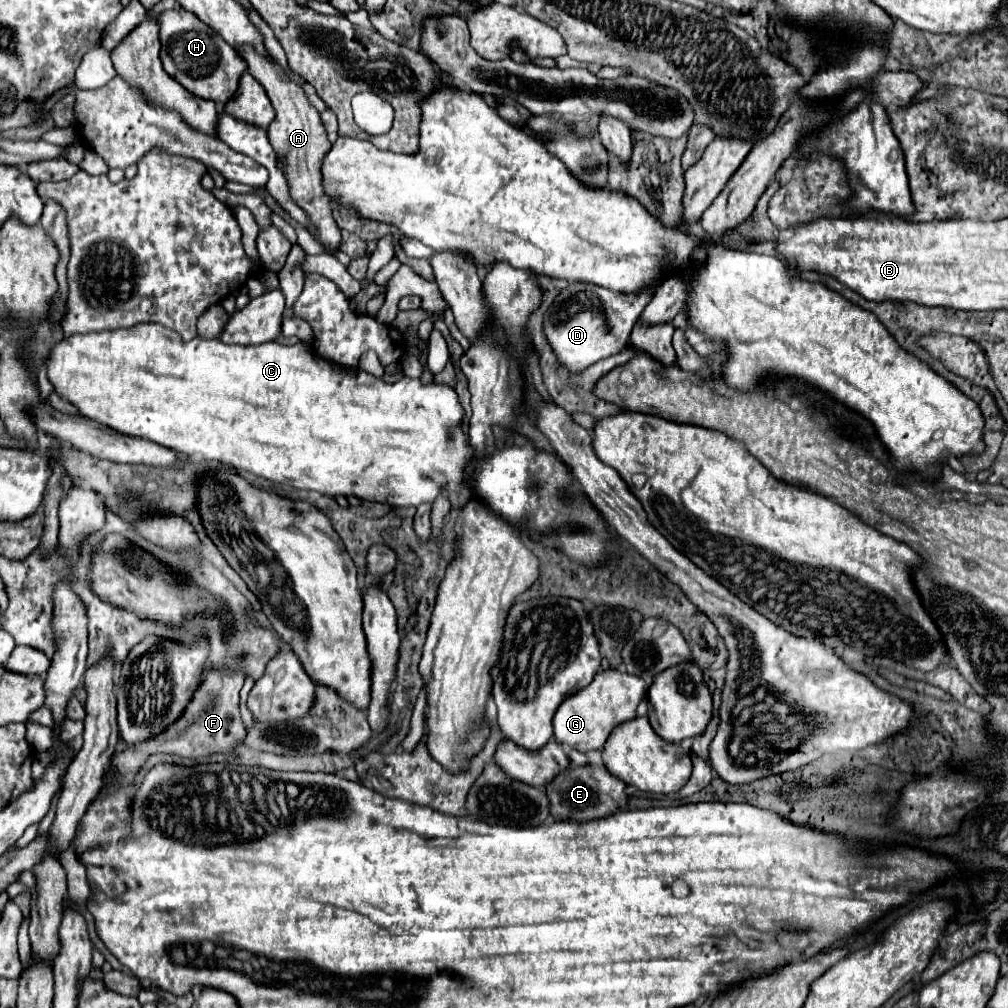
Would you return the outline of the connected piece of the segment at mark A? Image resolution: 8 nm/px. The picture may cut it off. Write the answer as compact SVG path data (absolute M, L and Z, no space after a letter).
M244 50L244 60L248 62L250 74L264 86L264 90L276 110L276 118L268 126L268 138L270 138L272 148L276 150L276 164L286 178L290 198L296 202L296 206L300 206L308 214L310 222L316 226L316 230L318 230L316 240L324 246L326 254L336 254L340 250L342 234L332 216L332 202L328 202L330 198L324 194L322 172L320 172L322 160L326 158L332 144L326 138L324 126L320 122L320 114L308 102L302 88L298 84L294 84L288 78L288 74L274 60L272 60L272 66L268 66L268 62L264 62L264 58L260 58L260 54L256 54L252 50Z

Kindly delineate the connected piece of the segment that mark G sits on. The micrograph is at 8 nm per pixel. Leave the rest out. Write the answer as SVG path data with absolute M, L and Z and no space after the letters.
M616 668L602 670L594 676L594 680L578 690L576 694L564 700L554 714L554 736L558 744L568 748L588 752L602 750L608 734L622 722L632 720L636 716L636 708L646 694L646 684L642 678L632 676L628 672L620 672Z

